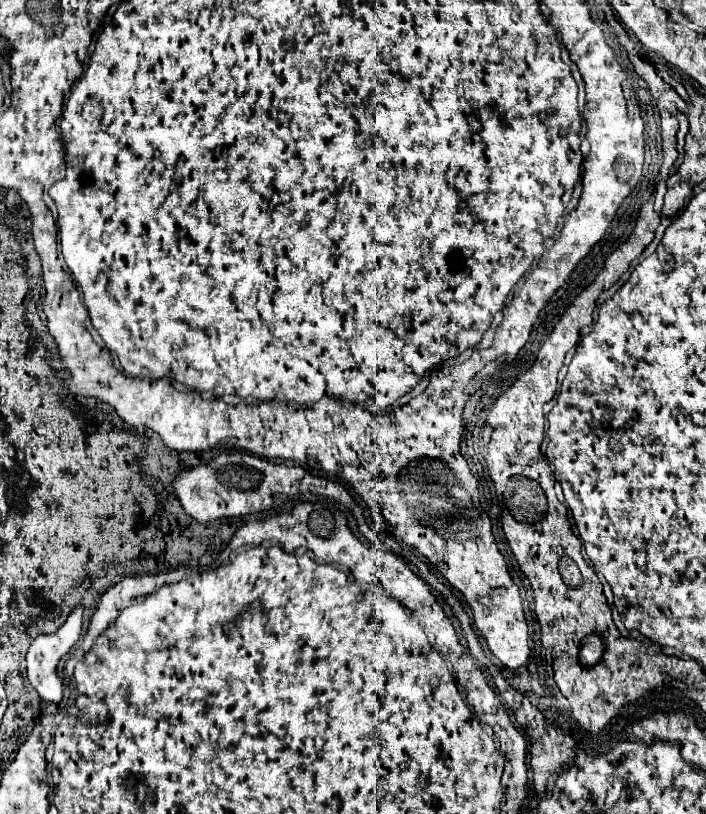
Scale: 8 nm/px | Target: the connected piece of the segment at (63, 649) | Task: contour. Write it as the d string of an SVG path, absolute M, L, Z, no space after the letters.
M75 608L71 612L71 616L67 618L67 622L55 632L55 634L49 634L49 636L37 636L33 640L33 644L29 646L29 652L27 652L27 678L31 682L31 686L39 692L41 700L49 702L49 704L59 704L61 698L63 698L63 682L61 678L57 676L57 662L61 660L61 656L65 656L73 644L79 640L81 636L81 624L83 624L83 608Z

